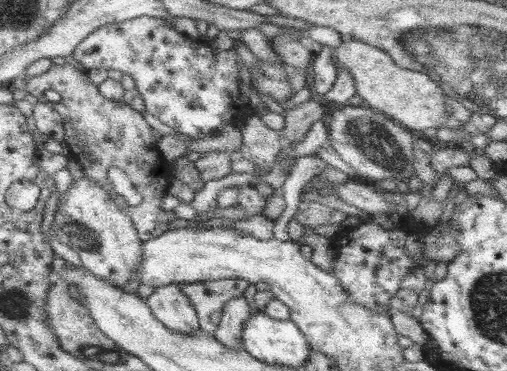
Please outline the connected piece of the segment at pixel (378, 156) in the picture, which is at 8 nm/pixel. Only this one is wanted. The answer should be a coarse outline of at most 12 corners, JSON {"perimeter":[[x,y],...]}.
{"perimeter":[[364,104],[330,109],[335,153],[372,185],[414,174],[416,134]]}

